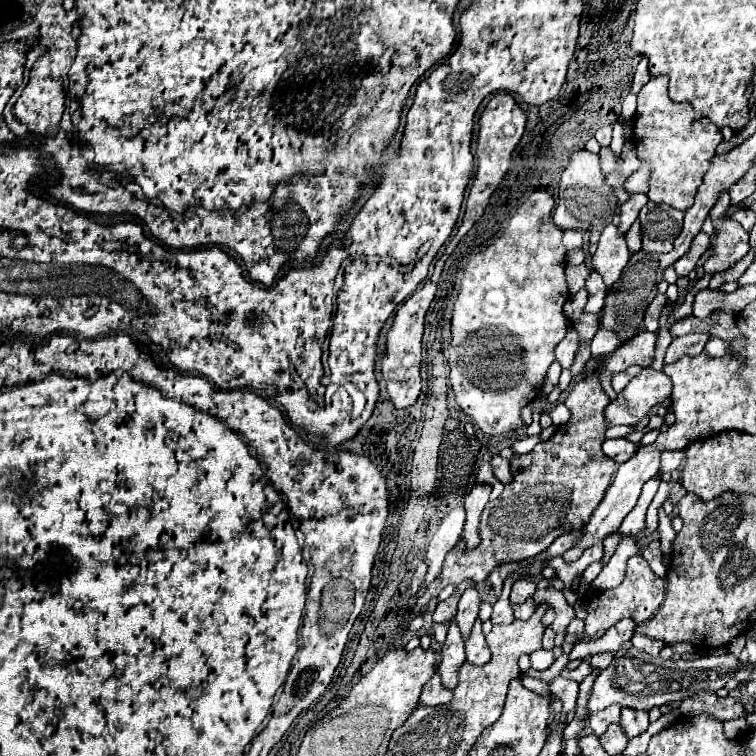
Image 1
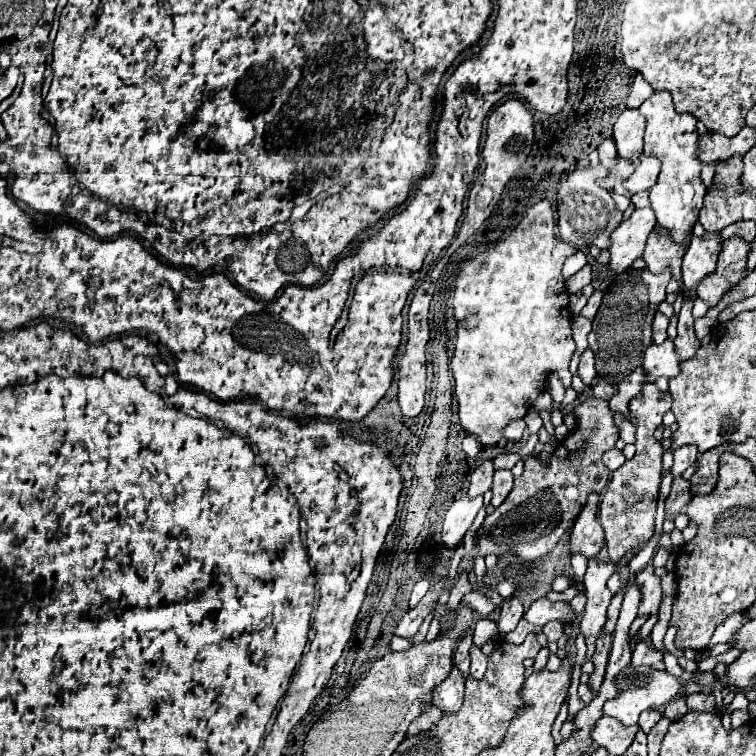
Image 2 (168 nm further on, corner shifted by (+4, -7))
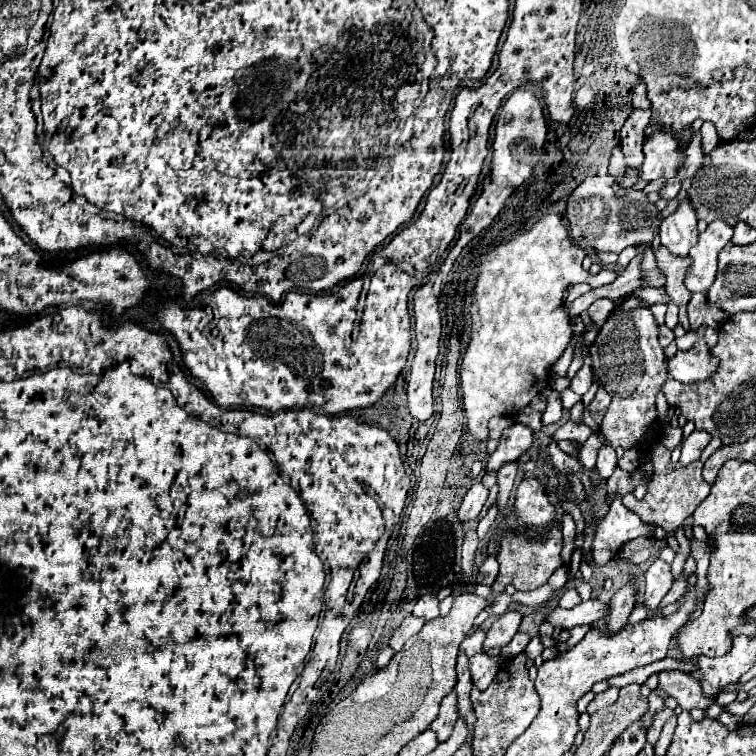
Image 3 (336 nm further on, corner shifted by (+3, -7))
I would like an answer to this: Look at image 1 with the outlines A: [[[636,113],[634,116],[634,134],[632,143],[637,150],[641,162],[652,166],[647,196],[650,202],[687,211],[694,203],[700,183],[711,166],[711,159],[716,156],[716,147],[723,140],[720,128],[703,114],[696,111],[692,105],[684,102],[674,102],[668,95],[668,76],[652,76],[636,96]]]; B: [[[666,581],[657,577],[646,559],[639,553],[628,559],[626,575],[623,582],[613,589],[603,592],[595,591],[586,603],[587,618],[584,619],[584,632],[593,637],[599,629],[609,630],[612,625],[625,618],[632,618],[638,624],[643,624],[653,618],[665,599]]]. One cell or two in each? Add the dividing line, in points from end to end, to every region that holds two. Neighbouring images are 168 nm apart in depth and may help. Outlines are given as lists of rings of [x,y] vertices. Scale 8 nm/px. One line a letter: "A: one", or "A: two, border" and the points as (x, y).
A: one
B: one

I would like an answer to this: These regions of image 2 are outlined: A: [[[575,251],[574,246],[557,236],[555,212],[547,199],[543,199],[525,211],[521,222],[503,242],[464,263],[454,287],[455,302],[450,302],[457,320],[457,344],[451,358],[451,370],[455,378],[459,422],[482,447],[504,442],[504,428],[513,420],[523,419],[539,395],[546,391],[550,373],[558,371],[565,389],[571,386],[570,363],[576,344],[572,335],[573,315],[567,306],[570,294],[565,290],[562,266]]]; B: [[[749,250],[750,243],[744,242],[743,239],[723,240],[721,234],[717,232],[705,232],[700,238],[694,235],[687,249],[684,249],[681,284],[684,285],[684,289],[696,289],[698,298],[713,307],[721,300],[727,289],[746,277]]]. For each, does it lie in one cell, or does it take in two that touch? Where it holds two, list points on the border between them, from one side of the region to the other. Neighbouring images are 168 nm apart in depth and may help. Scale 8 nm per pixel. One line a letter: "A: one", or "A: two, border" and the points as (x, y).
A: one
B: two, border (723, 240), (720, 244), (714, 269), (696, 288)

